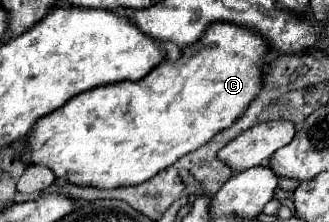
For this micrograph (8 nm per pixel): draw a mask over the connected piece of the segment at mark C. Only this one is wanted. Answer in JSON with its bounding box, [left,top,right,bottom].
[23,23,269,187]

